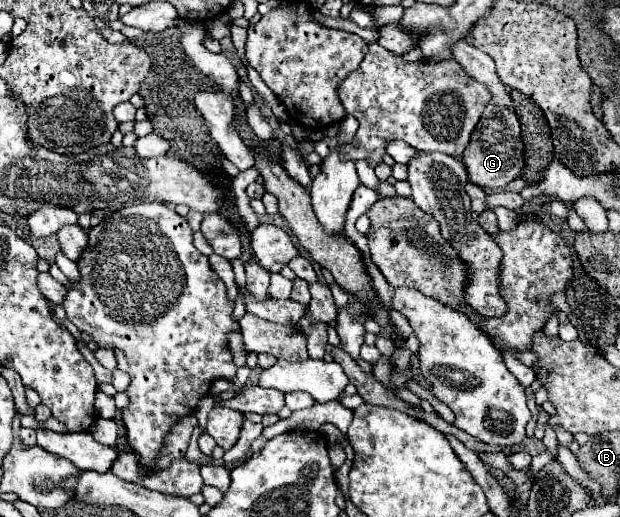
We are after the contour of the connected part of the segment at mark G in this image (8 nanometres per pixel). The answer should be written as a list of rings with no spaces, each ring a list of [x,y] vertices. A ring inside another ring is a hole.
[[[492,101],[486,105],[462,157],[472,183],[486,189],[500,189],[522,175],[524,169],[524,145],[520,139],[520,123],[512,109],[498,107]]]

